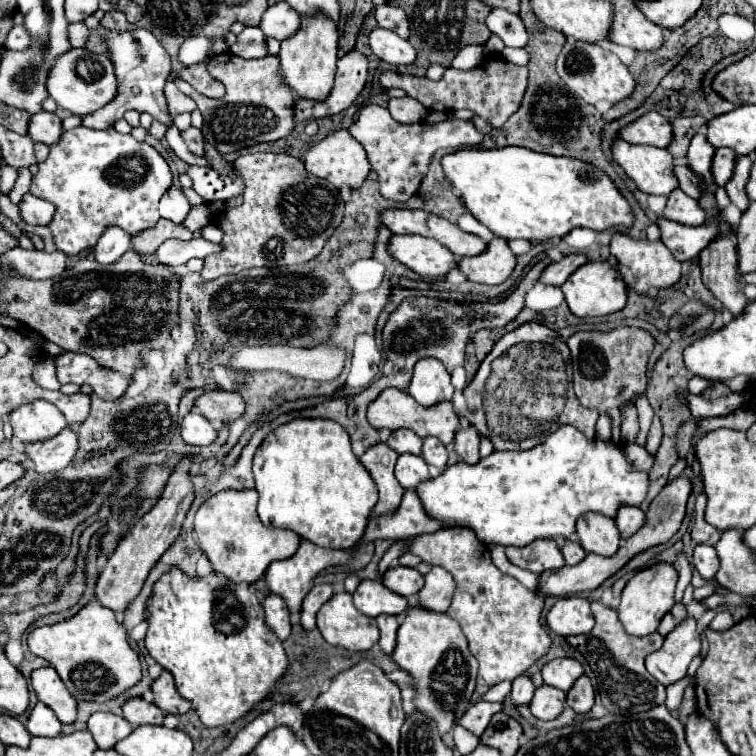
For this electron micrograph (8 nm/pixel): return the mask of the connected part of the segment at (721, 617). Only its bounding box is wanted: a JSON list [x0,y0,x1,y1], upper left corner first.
[709,612,735,632]

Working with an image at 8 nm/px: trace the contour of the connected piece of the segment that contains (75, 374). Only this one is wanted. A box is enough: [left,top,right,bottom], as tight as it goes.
[57,352,129,400]

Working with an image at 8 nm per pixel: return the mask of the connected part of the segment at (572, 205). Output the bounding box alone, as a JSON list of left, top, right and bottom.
[441,148,633,240]

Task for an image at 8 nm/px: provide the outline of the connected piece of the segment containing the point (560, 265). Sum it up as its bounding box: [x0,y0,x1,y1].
[539,254,587,286]

